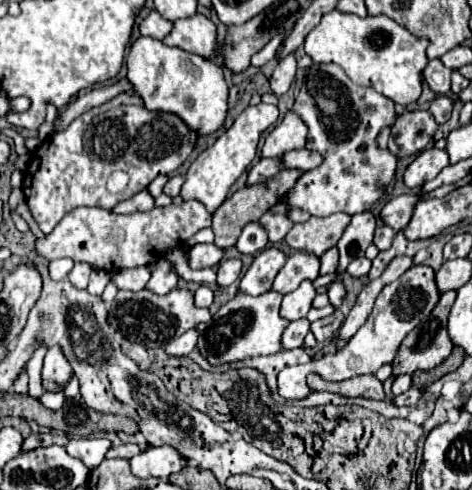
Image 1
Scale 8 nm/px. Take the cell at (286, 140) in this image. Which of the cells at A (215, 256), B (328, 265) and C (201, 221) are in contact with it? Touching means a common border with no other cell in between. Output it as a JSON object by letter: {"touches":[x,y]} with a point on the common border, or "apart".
{"A":"apart","B":"apart","C":"apart"}

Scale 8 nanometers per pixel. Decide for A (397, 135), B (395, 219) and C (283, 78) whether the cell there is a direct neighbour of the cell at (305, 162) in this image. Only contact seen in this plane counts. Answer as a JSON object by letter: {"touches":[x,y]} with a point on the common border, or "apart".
{"A":"apart","B":"apart","C":"apart"}

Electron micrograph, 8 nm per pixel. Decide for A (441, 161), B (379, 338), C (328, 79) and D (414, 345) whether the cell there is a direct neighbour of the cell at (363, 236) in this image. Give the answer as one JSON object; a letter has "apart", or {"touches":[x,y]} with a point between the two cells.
{"A":"apart","B":"apart","C":{"touches":[362,211]},"D":"apart"}

